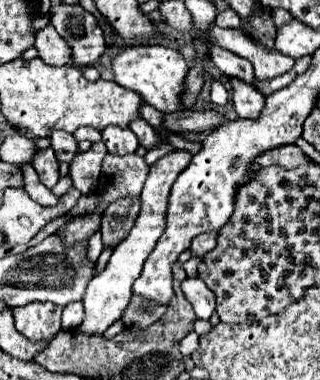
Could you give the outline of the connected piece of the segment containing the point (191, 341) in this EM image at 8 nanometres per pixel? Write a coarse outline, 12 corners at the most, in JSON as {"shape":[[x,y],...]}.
{"shape":[[189,333],[180,342],[180,352],[191,355],[199,346],[199,336]]}

